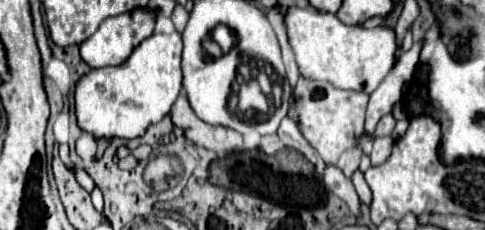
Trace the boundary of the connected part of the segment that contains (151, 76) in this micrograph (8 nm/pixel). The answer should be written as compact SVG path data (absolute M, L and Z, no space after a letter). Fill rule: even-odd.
M155 33L155 49L151 39L145 39L127 63L119 67L91 69L75 83L75 115L77 125L95 141L101 139L135 139L159 123L175 103L181 91L181 35ZM173 59L173 67L169 65Z

